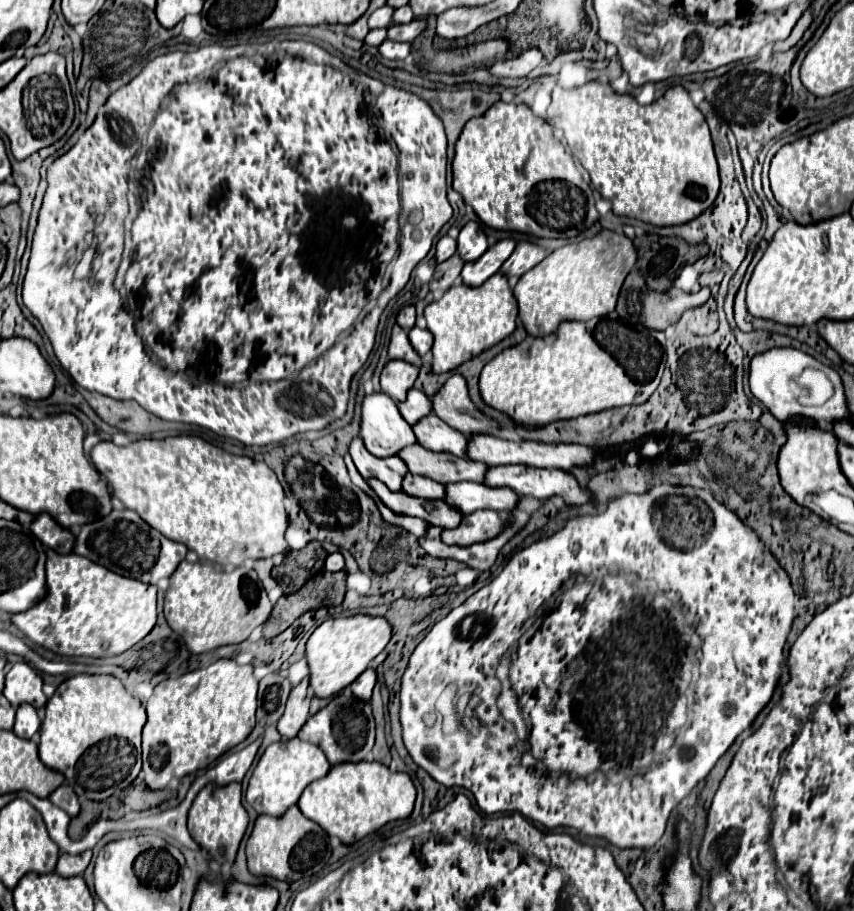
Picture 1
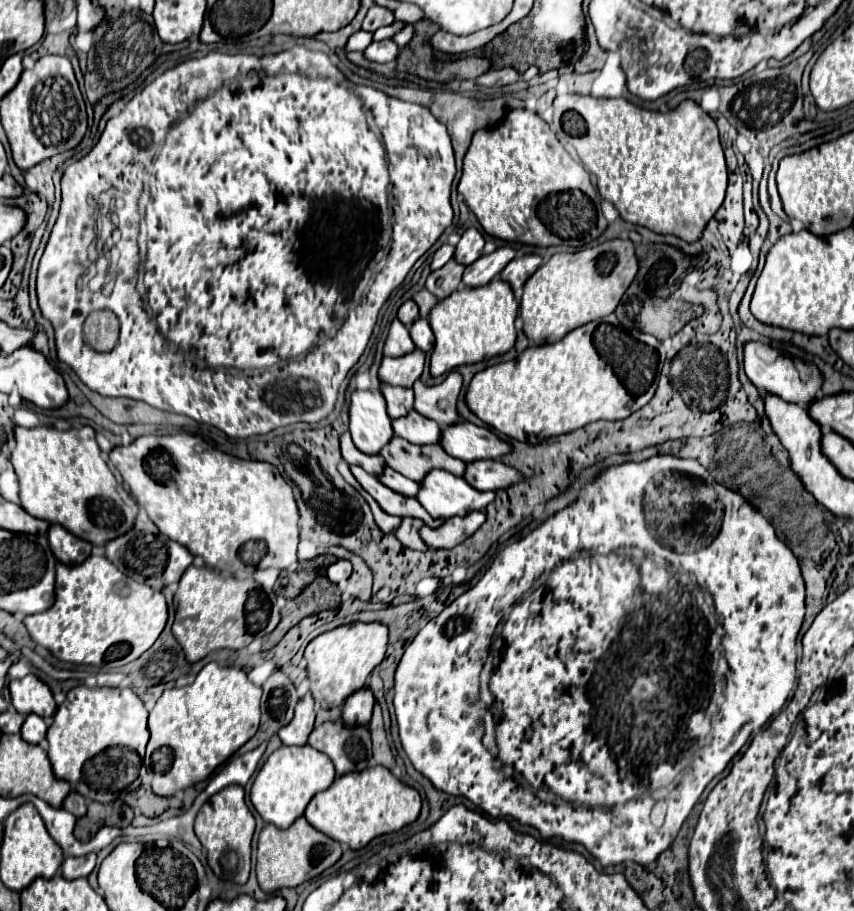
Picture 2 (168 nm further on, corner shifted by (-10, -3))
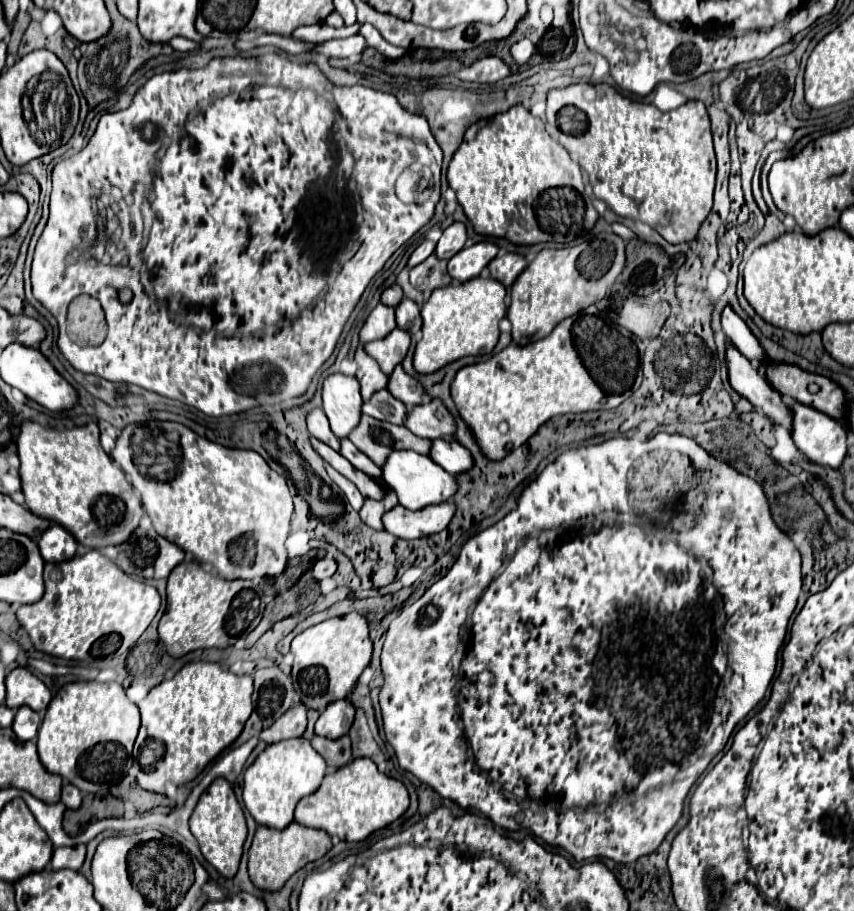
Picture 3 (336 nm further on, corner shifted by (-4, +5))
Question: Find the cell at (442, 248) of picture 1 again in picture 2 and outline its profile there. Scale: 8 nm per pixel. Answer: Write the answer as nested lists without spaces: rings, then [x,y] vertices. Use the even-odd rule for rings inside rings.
[[[442,244],[438,250],[436,250],[436,254],[434,254],[434,260],[432,260],[432,270],[438,270],[438,268],[442,268],[448,260],[452,260],[452,256],[454,256],[454,246],[452,244]]]

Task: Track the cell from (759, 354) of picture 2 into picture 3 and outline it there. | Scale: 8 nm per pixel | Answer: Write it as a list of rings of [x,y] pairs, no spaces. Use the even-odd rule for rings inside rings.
[[[730,304],[724,306],[722,310],[722,330],[726,334],[726,338],[754,364],[762,364],[766,360],[766,354],[760,346],[760,342],[756,340],[756,336],[748,330],[746,322],[730,308]]]

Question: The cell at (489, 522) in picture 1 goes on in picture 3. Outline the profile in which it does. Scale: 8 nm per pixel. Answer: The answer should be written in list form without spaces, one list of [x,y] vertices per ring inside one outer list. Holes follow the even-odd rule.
[[[440,502],[438,506],[426,506],[422,510],[406,510],[402,506],[394,506],[382,516],[382,526],[396,538],[414,540],[446,530],[454,510],[454,502]]]

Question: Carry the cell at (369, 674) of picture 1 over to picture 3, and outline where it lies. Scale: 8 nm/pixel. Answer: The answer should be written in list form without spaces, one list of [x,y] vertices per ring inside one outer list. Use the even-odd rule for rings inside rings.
[[[336,700],[332,702],[318,718],[314,726],[314,734],[330,740],[338,740],[348,734],[352,722],[354,722],[354,706],[350,700]]]

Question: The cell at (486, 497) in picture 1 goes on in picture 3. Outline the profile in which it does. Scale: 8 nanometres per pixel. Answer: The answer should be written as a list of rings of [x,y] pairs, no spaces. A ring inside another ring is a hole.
[[[394,450],[390,458],[386,458],[386,466],[382,466],[382,480],[388,484],[392,492],[398,496],[398,504],[408,510],[420,510],[422,506],[446,502],[456,492],[456,480],[442,470],[430,456],[418,454],[414,450]]]

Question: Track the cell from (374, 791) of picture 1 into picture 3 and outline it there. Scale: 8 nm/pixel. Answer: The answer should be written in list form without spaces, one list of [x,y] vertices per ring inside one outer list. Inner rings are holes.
[[[356,758],[328,774],[322,786],[310,798],[302,798],[302,802],[298,802],[294,820],[306,828],[322,828],[340,840],[360,842],[374,830],[380,830],[400,818],[408,804],[408,790],[402,782],[378,772],[370,758]]]

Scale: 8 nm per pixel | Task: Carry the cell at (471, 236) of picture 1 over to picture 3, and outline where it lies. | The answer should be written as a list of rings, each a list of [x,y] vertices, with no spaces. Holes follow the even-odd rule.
[[[454,222],[452,226],[448,226],[448,228],[442,232],[440,240],[436,242],[434,254],[436,254],[436,258],[450,260],[456,252],[462,250],[464,242],[466,242],[466,226],[464,226],[462,222]]]

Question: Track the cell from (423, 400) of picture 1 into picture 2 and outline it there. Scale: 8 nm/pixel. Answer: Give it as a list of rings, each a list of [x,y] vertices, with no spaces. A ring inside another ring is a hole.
[[[384,386],[384,398],[388,404],[388,414],[392,418],[402,418],[404,414],[412,412],[414,406],[414,394],[410,388],[398,388],[398,386]]]

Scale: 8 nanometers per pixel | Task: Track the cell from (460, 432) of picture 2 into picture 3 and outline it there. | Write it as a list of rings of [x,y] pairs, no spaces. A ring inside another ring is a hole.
[[[432,398],[428,404],[418,404],[406,412],[404,426],[420,438],[434,440],[442,436],[452,436],[456,430],[454,418],[450,412],[444,412],[444,404],[438,398]]]

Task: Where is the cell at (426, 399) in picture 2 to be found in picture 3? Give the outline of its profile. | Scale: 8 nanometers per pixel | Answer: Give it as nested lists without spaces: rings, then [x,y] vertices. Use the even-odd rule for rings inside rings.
[[[398,364],[396,368],[394,368],[394,372],[388,376],[388,386],[386,386],[386,390],[396,398],[396,400],[400,400],[406,408],[412,408],[412,406],[416,406],[416,404],[420,404],[422,400],[422,394],[424,394],[424,388],[420,386],[420,382],[418,380],[414,380],[412,376],[408,376],[404,370],[402,370],[402,366]]]

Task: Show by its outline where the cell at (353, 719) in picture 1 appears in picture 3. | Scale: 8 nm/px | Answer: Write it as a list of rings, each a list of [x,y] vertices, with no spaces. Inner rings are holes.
[[[312,738],[312,746],[314,750],[326,760],[330,772],[338,770],[342,766],[346,766],[352,760],[352,752],[350,752],[350,738],[338,738],[338,740],[328,740],[328,738]]]

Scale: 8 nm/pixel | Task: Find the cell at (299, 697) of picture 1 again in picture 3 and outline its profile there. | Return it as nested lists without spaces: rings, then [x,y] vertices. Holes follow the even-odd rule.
[[[294,706],[286,714],[282,714],[270,728],[260,732],[260,740],[266,744],[274,744],[280,740],[290,740],[290,738],[300,738],[306,730],[306,708]]]

